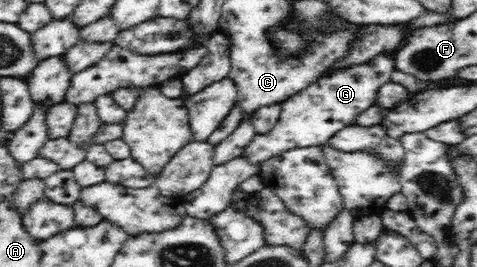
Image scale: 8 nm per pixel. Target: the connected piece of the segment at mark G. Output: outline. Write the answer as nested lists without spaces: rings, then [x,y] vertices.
[[[379,54],[369,63],[331,71],[280,103],[281,114],[275,127],[269,132],[257,133],[245,146],[242,156],[251,164],[258,166],[291,148],[324,145],[339,130],[353,125],[355,118],[367,108],[374,106],[377,91],[383,84],[391,81],[391,73],[394,70],[392,58],[388,54]]]

